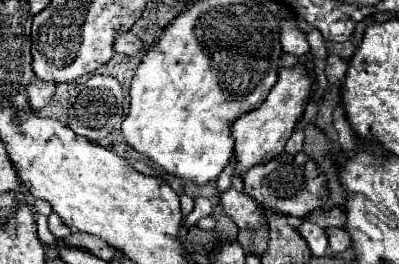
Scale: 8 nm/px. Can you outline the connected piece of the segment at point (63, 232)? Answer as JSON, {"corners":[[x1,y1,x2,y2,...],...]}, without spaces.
{"corners":[[50,214,50,216,48,216,48,228,50,228,50,232,54,234,56,240,60,240,60,238,68,238,68,236,72,234,70,228,68,228,60,218,56,218,56,214]]}

